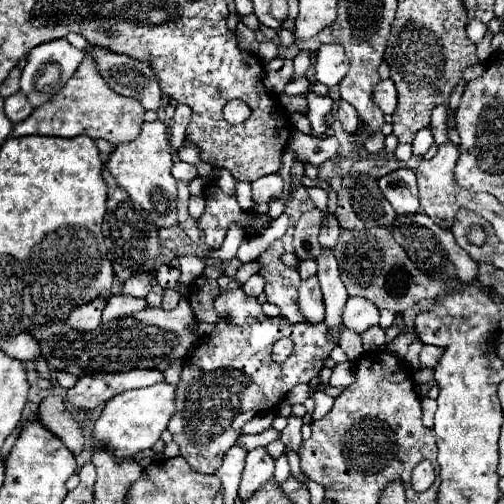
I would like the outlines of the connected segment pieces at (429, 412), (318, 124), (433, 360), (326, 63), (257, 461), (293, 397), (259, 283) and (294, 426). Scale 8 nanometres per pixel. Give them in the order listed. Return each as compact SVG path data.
M429 397L421 399L421 403L423 403L423 423L429 425L429 429L431 429L433 427L433 415L437 411L437 403L433 399L429 399Z
M315 95L315 99L307 99L309 101L309 111L307 111L307 117L311 121L311 127L313 127L313 133L317 137L321 137L325 131L327 131L327 123L325 123L325 115L333 109L333 101L329 97L321 97L321 95Z
M423 345L421 353L419 353L419 367L421 367L421 369L425 369L425 367L433 369L433 367L437 365L437 359L439 359L439 357L441 357L439 347L433 347L433 345Z
M321 45L317 51L315 79L327 87L335 87L349 71L349 59L341 45Z
M257 447L249 451L239 485L239 499L241 501L249 499L249 495L253 495L253 491L257 491L257 487L261 487L261 483L269 481L271 477L273 477L273 457L267 453L267 449Z
M301 383L301 385L295 385L289 395L287 395L287 401L291 401L291 405L295 403L305 403L305 399L309 397L309 385Z
M251 275L249 281L243 285L243 291L247 291L247 295L261 295L263 293L263 279L261 275Z
M295 415L289 417L287 427L281 431L281 441L285 443L285 447L297 451L297 447L301 445L301 425L303 425L303 419L299 419Z

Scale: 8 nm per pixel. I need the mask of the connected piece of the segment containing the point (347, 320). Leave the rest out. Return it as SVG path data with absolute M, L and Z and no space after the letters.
M347 297L347 303L343 307L343 323L353 331L363 333L369 325L379 323L379 309L373 307L373 303L367 299Z

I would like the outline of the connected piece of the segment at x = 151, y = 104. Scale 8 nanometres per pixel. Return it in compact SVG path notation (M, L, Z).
M91 47L91 55L99 75L115 93L137 99L147 111L159 109L161 89L149 63L135 61L101 47Z

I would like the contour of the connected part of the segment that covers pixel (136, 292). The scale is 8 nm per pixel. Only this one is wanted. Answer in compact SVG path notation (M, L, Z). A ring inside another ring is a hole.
M151 271L151 273L141 273L141 275L135 275L135 277L127 279L125 287L123 287L123 293L133 295L133 297L147 297L155 275L157 275L157 271Z

